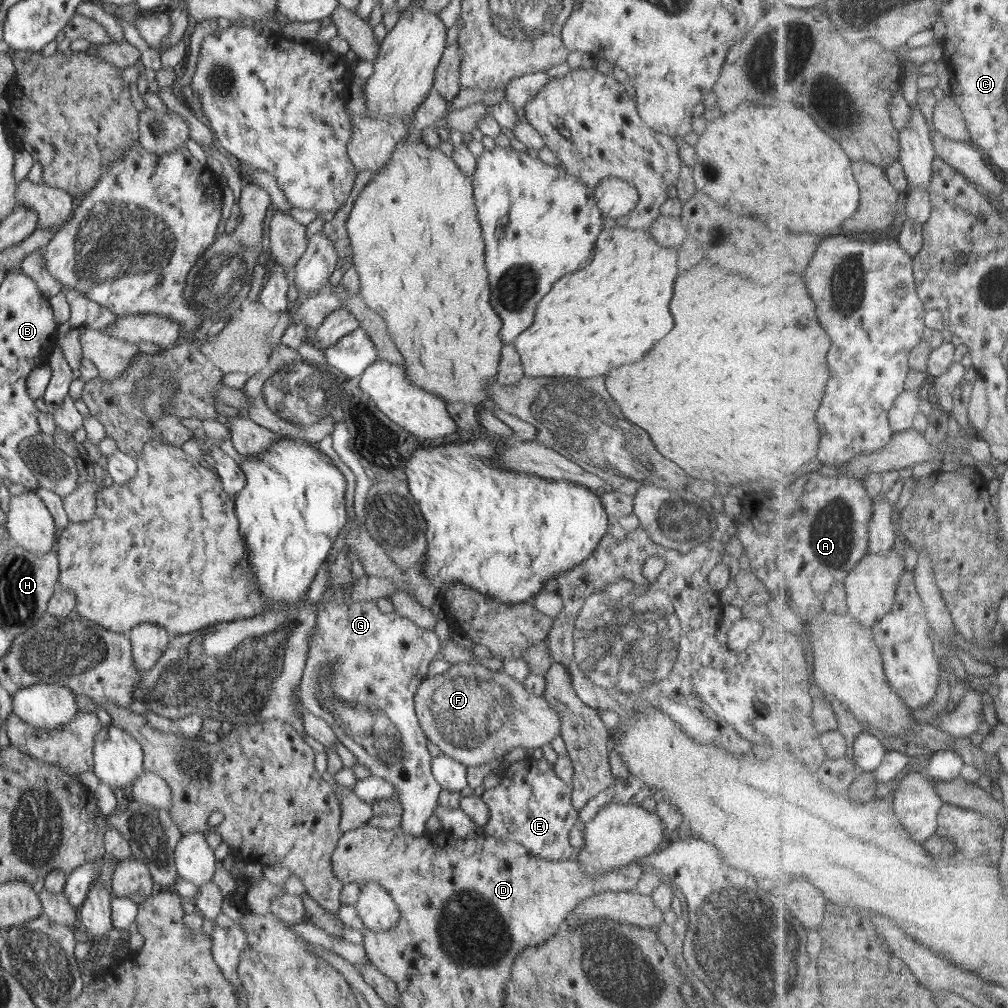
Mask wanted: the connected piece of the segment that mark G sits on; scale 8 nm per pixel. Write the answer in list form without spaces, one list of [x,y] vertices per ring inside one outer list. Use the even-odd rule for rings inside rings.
[[[345,547],[344,552],[340,552],[338,557],[330,566],[328,566],[328,573],[330,573],[330,585],[327,590],[322,595],[321,609],[318,611],[316,620],[316,630],[312,632],[310,636],[310,644],[308,647],[308,652],[306,655],[304,670],[301,676],[301,681],[299,684],[299,700],[301,700],[301,705],[305,710],[319,716],[322,720],[325,720],[335,732],[337,740],[342,742],[352,754],[358,759],[360,765],[364,765],[366,770],[370,770],[370,774],[376,777],[381,777],[385,779],[386,782],[393,783],[396,796],[398,800],[402,803],[403,814],[402,822],[400,828],[403,832],[408,834],[408,836],[420,836],[422,833],[426,832],[424,826],[426,826],[426,820],[434,814],[434,810],[439,803],[439,794],[442,791],[441,786],[436,782],[434,776],[431,772],[431,760],[433,759],[426,748],[426,735],[425,732],[421,730],[419,725],[419,720],[417,719],[417,714],[415,713],[415,694],[420,683],[427,678],[428,664],[440,654],[441,645],[438,636],[430,630],[423,629],[424,638],[404,638],[406,634],[404,632],[414,632],[416,625],[414,622],[410,621],[410,618],[403,617],[402,614],[394,613],[382,614],[378,610],[378,606],[374,604],[374,601],[363,600],[358,602],[338,602],[341,600],[341,596],[337,595],[337,590],[341,590],[343,586],[347,584],[353,584],[358,578],[352,575],[350,572],[350,562],[348,562],[348,548]]]

